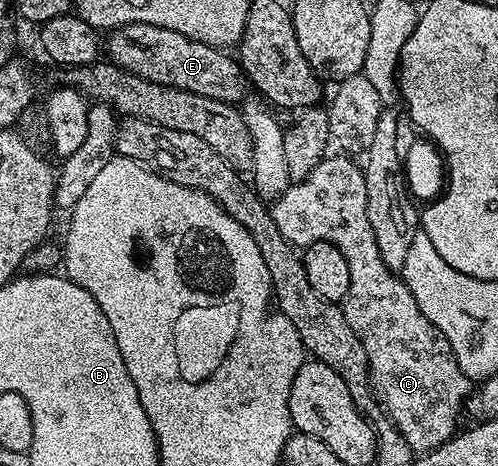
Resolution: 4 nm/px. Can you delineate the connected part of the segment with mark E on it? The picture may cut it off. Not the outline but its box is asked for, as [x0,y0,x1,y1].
[107,22,250,104]

